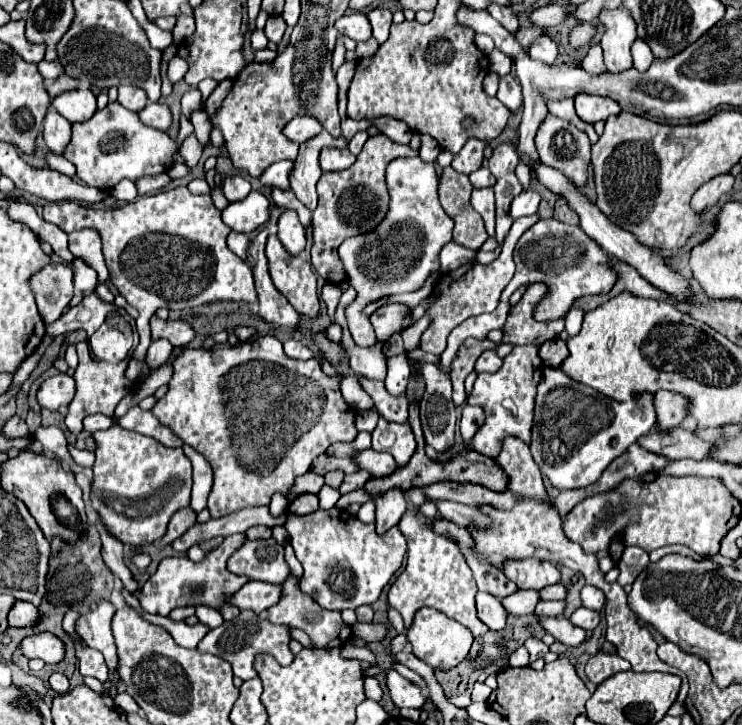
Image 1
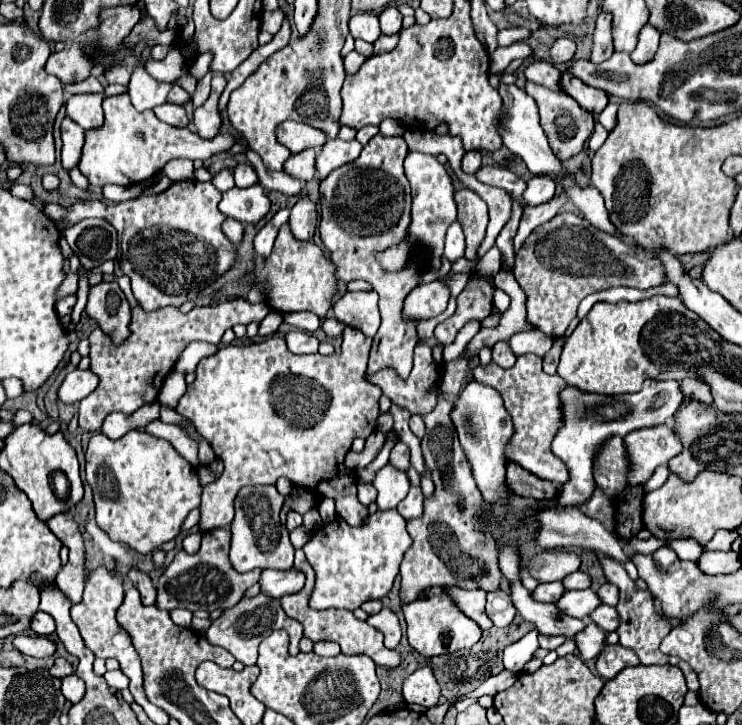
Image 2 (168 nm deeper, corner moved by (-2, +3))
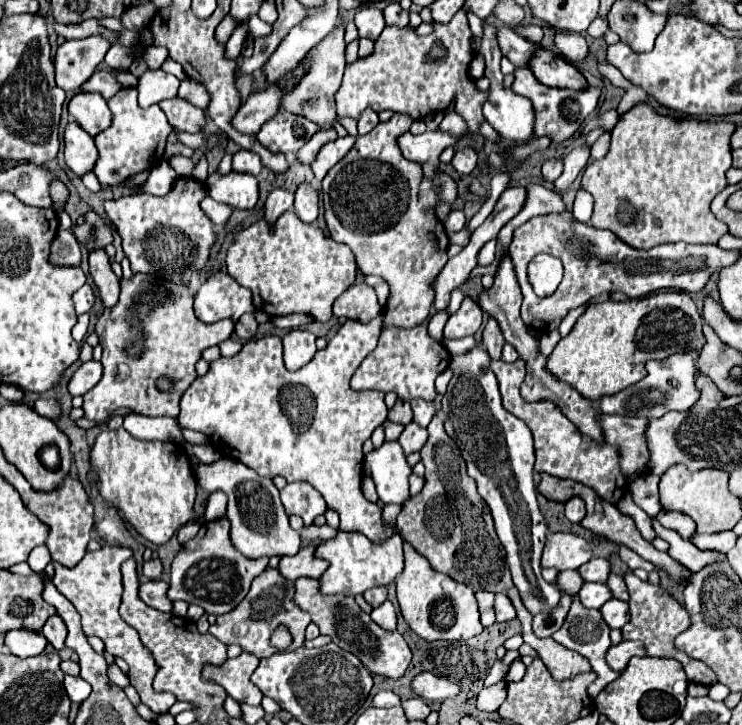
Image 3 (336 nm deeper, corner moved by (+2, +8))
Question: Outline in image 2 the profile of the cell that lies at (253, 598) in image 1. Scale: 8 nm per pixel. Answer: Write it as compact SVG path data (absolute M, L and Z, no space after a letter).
M263 570L259 578L261 592L273 598L295 594L303 588L303 584L305 584L305 574L301 574L299 570L287 570L287 572Z

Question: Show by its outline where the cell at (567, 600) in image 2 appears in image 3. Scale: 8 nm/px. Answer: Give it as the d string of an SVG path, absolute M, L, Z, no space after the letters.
M585 583L577 595L581 597L585 607L593 609L601 609L609 599L613 599L613 593L603 583Z

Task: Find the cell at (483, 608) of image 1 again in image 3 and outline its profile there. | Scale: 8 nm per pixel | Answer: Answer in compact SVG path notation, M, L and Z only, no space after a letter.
M497 595L495 597L495 611L497 611L497 621L511 621L515 619L515 607L509 601L507 595Z

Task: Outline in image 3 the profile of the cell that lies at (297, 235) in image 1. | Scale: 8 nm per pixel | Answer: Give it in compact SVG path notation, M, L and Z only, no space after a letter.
M303 183L295 191L295 213L303 223L313 223L319 215L319 191Z

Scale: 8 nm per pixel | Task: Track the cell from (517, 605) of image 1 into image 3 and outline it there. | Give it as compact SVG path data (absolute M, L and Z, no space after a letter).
M561 571L561 573L559 573L559 583L557 583L557 587L559 587L561 593L573 595L573 593L577 593L577 591L583 587L583 583L585 583L585 581L581 579L579 571Z

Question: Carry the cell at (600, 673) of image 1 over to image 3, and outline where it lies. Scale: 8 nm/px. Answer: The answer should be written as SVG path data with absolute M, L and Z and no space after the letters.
M621 641L619 645L613 645L607 651L607 663L613 671L623 671L627 667L629 659L635 655L639 655L639 657L647 655L645 645L641 641Z

